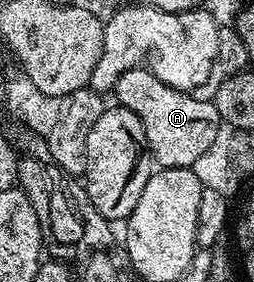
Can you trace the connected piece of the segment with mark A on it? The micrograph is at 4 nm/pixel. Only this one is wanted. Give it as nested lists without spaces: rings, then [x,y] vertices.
[[[147,68],[127,70],[117,80],[113,97],[118,105],[131,110],[141,120],[141,128],[145,128],[147,149],[151,157],[160,167],[186,166],[194,167],[197,156],[213,144],[217,132],[221,128],[221,119],[214,101],[195,98],[194,93],[184,89],[178,90],[151,73]]]

